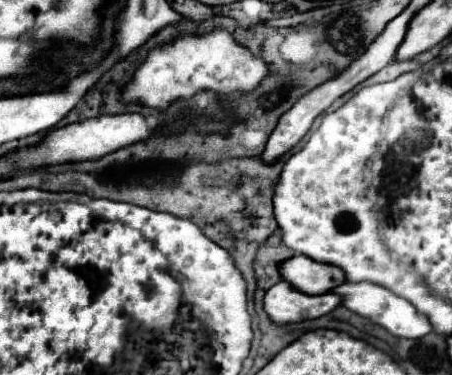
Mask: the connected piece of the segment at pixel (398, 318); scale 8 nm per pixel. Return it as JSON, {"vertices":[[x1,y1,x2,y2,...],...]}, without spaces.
{"vertices":[[346,282,346,284,338,286,338,288,334,288,334,292,344,296,344,306,348,310,372,320,374,324,380,324,382,328,386,328,394,336,422,338,422,336,432,332,432,324,428,322,428,318,424,314,420,314,406,298,396,296,394,292,390,292,384,286,378,286,374,282]]}

